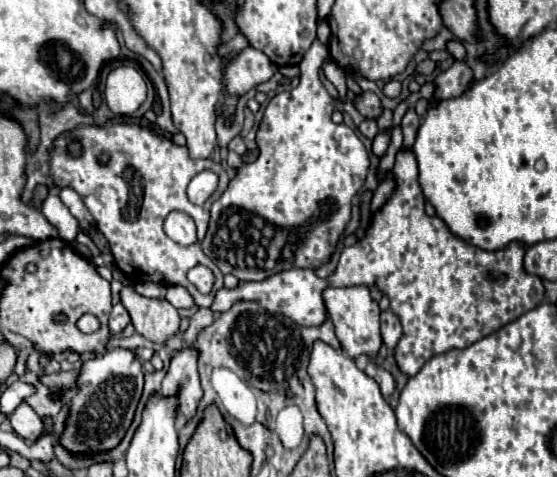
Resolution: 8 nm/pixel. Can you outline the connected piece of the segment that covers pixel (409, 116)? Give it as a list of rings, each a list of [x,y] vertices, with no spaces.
[[[408,110],[404,120],[402,120],[402,134],[403,134],[403,147],[405,149],[411,149],[418,130],[420,126],[420,118],[414,110]]]

